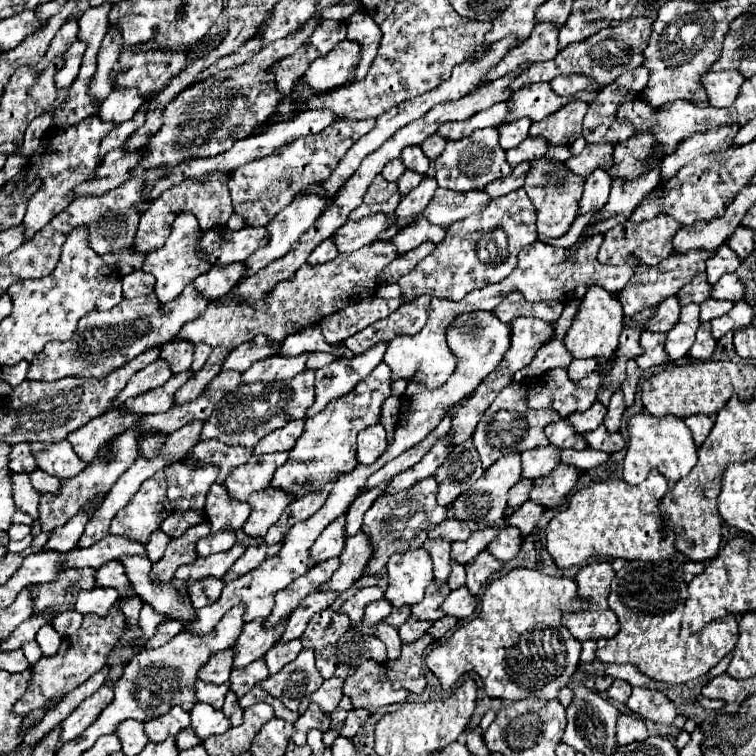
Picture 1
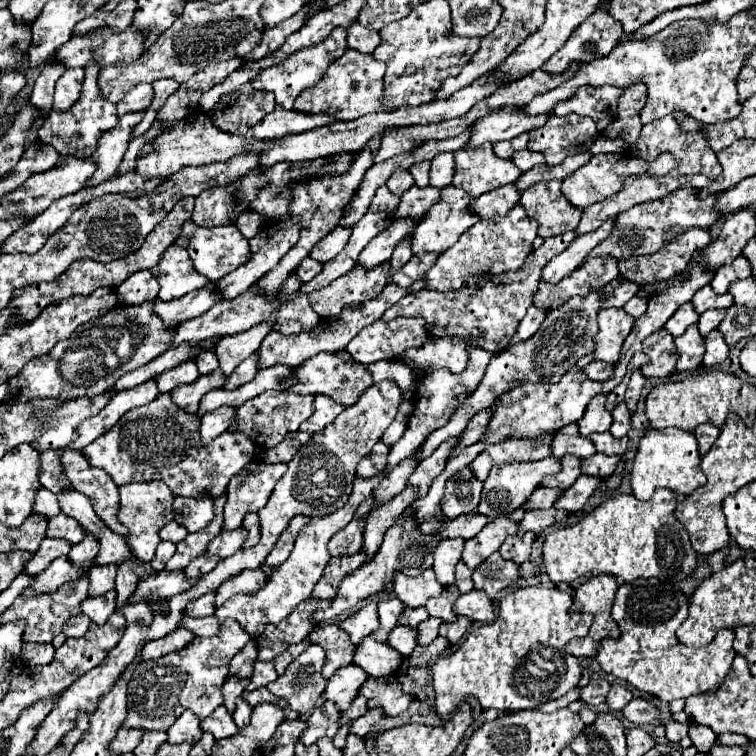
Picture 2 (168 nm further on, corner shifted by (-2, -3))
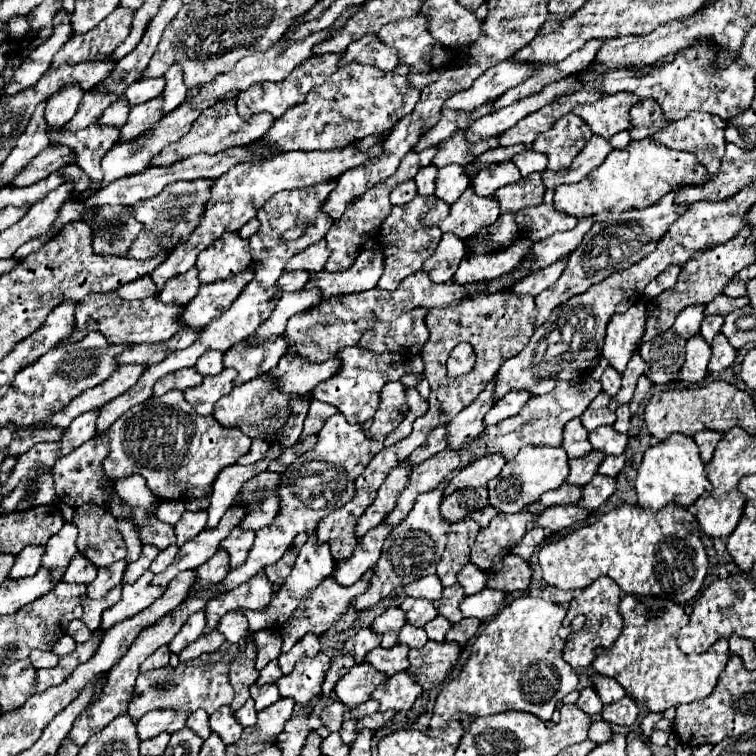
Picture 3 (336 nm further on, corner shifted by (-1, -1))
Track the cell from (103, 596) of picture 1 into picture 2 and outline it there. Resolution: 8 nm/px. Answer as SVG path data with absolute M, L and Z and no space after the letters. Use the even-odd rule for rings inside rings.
M109 590L107 594L103 594L103 598L87 598L81 604L81 610L95 624L103 626L107 622L107 618L115 612L115 590Z

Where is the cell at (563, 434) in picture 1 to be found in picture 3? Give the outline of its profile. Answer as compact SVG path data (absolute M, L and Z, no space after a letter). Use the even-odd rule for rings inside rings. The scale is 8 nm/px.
M574 418L566 424L562 448L566 450L568 458L582 458L592 450L592 444L588 442L588 430L580 424L580 418Z

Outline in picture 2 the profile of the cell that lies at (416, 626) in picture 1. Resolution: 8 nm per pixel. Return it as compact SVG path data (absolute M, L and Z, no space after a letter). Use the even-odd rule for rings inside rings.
M429 618L427 622L423 622L423 626L419 626L419 644L427 646L431 644L437 636L439 636L439 626L443 624L441 618Z

